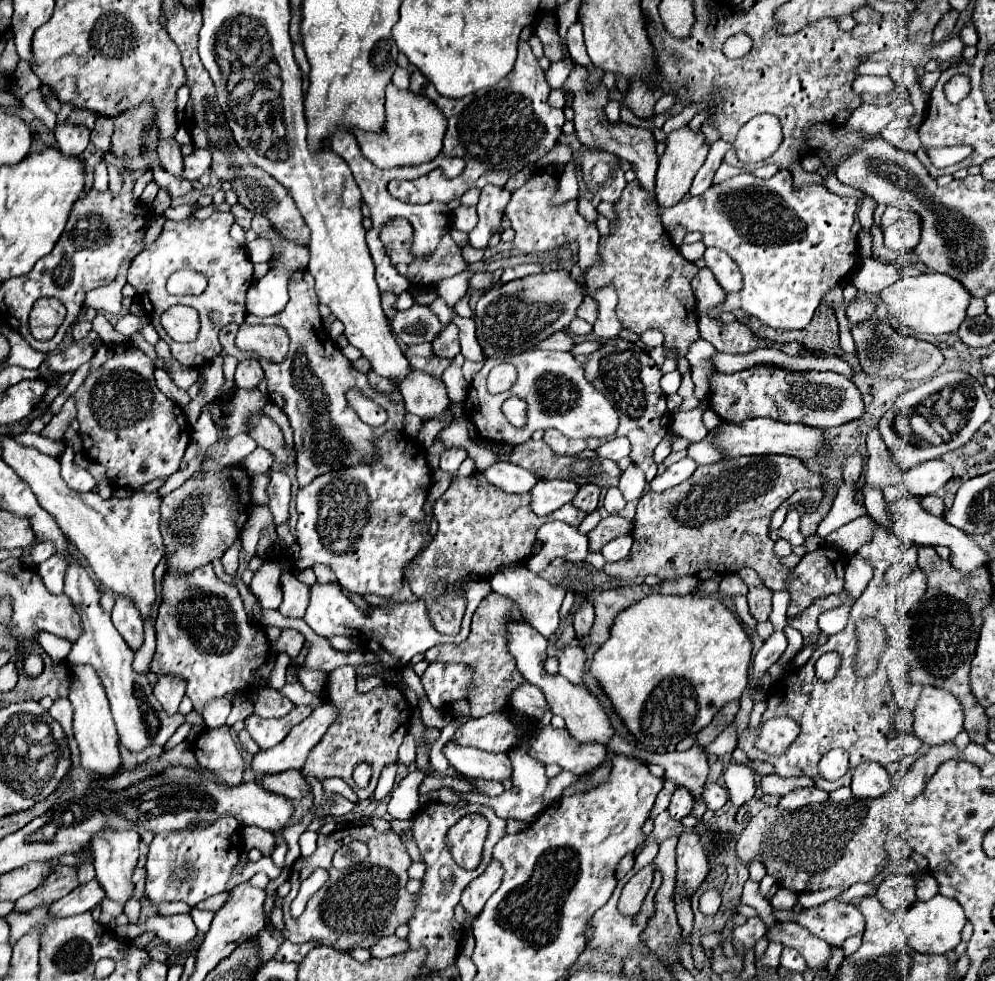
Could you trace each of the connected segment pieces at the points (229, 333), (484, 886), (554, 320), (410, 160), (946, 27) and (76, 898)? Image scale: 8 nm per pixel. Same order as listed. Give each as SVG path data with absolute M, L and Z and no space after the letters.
M235 323L225 325L225 327L221 329L221 333L219 333L219 343L221 343L225 355L231 355L231 357L235 357L237 361L241 361L243 357L255 355L255 353L241 353L241 351L237 351L237 347L235 347L235 333L237 333L237 329L239 329L239 325L235 325Z
M491 861L491 865L485 869L485 873L479 875L477 879L473 879L463 889L461 905L467 911L467 919L481 913L485 901L495 893L495 889L499 889L501 879L503 879L503 869L499 869L497 861Z
M563 269L525 277L523 281L511 281L501 285L499 289L483 293L475 307L477 341L483 349L483 355L489 359L497 359L499 353L517 355L533 349L549 335L567 329L569 323L575 319L575 311L581 301L583 293L579 283L573 281Z
M391 83L387 87L387 121L385 131L381 135L353 131L363 155L379 169L393 169L403 165L421 165L431 159L435 159L441 151L441 141L447 129L447 119L435 109L433 101L427 101L427 97L415 97L411 91L399 93L395 85Z
M951 9L951 13L947 13L947 17L943 17L943 21L939 21L939 25L935 27L933 43L941 43L941 41L945 41L945 37L953 35L957 19L959 19L959 13L955 9Z
M93 879L85 885L79 885L77 889L73 889L67 897L61 897L59 901L55 901L51 905L51 915L69 917L69 915L91 911L93 907L97 907L103 901L103 897L105 897L103 887L99 885L97 879Z

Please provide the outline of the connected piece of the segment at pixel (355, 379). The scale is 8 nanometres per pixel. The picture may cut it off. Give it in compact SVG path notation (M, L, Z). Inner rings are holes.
M307 269L295 271L289 279L289 303L287 307L273 317L255 317L247 315L245 323L249 325L279 325L289 333L289 353L281 363L271 363L257 359L265 371L269 397L277 403L289 417L289 423L295 433L295 451L297 451L297 481L307 485L313 477L319 477L331 469L349 467L353 463L371 463L375 461L373 439L389 429L403 431L403 403L391 403L387 397L371 389L367 375L351 367L351 361L341 353L329 333L321 327L319 299L313 289L315 281ZM349 389L359 389L363 395L373 395L373 401L387 411L387 423L381 427L365 425L351 405L345 399Z

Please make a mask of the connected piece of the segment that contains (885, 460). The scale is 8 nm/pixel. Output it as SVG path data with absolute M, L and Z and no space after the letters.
M873 427L867 433L867 463L865 463L865 479L869 485L883 489L887 485L901 485L903 483L903 471L891 467L891 455L877 431Z

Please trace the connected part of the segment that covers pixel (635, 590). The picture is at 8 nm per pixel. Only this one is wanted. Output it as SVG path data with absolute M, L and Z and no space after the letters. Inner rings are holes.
M627 585L627 587L617 587L617 589L607 589L601 591L599 595L593 597L595 605L595 621L591 631L585 637L579 637L581 645L603 645L609 639L609 631L613 625L613 619L617 617L619 611L631 607L639 599L651 595L655 589L647 585Z

